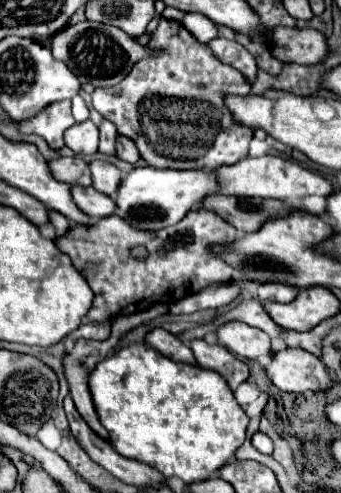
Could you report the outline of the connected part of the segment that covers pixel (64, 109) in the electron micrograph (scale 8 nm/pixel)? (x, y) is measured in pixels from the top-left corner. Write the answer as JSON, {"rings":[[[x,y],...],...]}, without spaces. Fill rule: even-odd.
{"rings":[[[61,100],[51,106],[47,106],[43,112],[39,112],[35,118],[19,122],[21,134],[37,134],[47,140],[51,148],[63,148],[63,132],[75,124],[75,118],[71,114],[71,100]]]}

